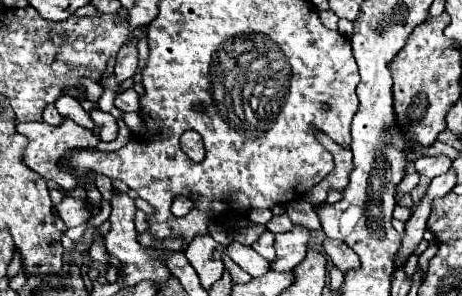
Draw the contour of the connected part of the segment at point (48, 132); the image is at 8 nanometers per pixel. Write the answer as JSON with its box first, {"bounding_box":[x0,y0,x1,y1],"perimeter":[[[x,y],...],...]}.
{"bounding_box":[17,119,99,191],"perimeter":[[[65,119],[59,127],[53,127],[53,125],[45,123],[45,121],[41,121],[41,123],[19,123],[19,125],[17,125],[17,133],[25,135],[25,137],[29,139],[29,143],[27,143],[27,147],[25,147],[25,153],[23,153],[25,165],[27,165],[29,169],[37,171],[43,179],[51,179],[51,181],[55,181],[59,187],[63,187],[63,189],[67,189],[67,191],[73,191],[73,189],[77,187],[77,181],[75,181],[69,173],[63,173],[63,171],[57,167],[57,161],[59,161],[61,155],[63,155],[67,149],[71,149],[71,147],[81,147],[81,149],[85,149],[85,147],[95,147],[95,145],[99,143],[99,137],[95,137],[93,131],[79,127],[79,125],[77,125],[75,121],[71,121],[71,119]]]}

